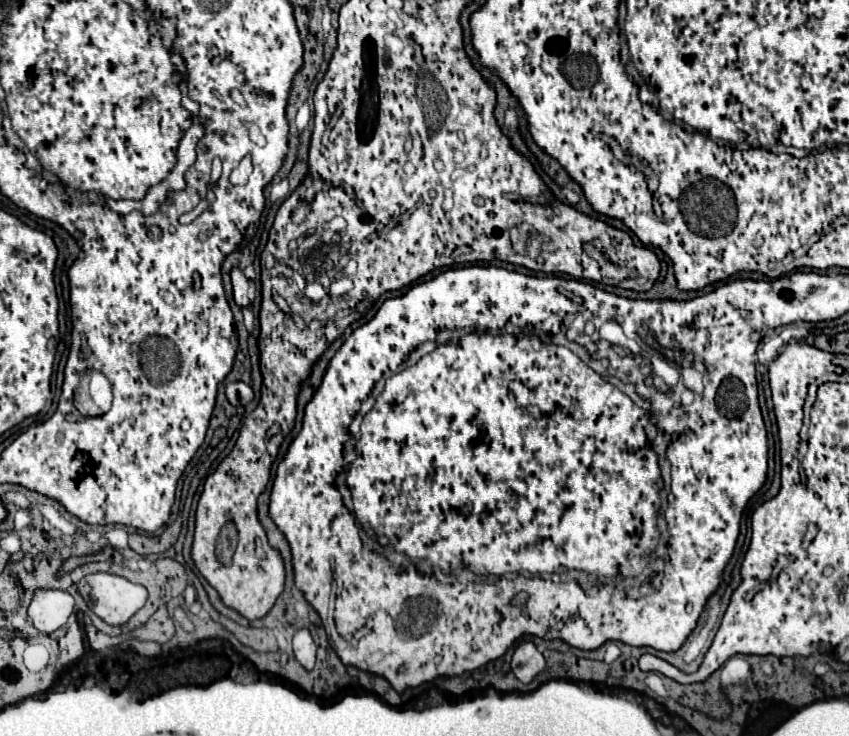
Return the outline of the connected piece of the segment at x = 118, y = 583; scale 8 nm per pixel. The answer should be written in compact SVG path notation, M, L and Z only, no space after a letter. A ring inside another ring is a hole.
M112 573L86 575L80 581L80 591L84 585L90 585L88 599L92 611L108 625L126 623L148 599L148 591L142 585Z

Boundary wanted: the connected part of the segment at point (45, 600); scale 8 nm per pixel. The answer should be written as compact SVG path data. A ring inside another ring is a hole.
M36 589L28 607L28 617L38 631L50 633L62 627L72 615L74 597L60 589Z

